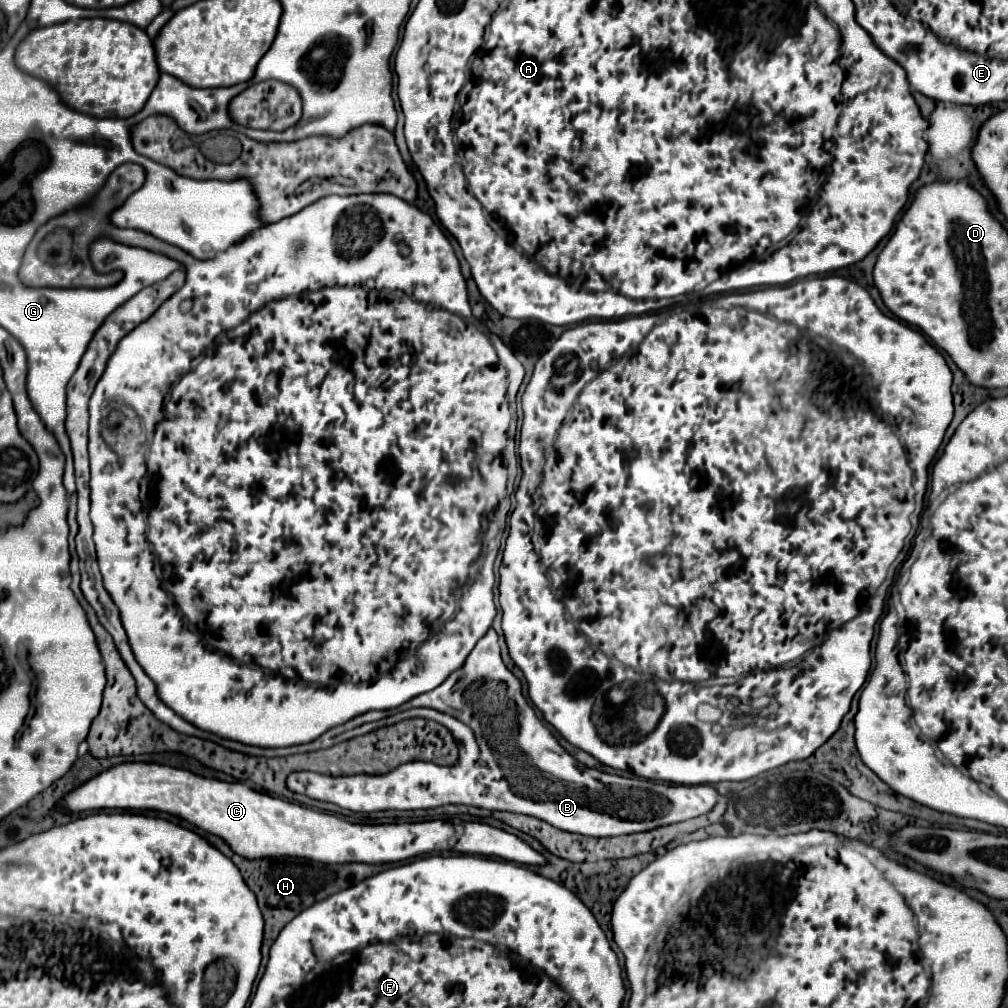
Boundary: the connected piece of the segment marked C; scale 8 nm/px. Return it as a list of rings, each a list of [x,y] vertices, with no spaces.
[[[128,762],[118,764],[96,778],[88,780],[74,792],[70,792],[62,800],[62,808],[70,808],[72,812],[96,810],[96,808],[122,808],[122,810],[160,810],[188,820],[190,824],[216,834],[228,842],[228,846],[244,858],[270,858],[270,856],[300,856],[324,864],[344,864],[344,862],[400,862],[420,854],[430,854],[432,850],[448,850],[448,840],[454,834],[454,826],[444,820],[428,820],[428,822],[404,822],[404,824],[350,824],[334,814],[314,812],[310,808],[302,808],[298,804],[290,804],[286,800],[256,792],[242,782],[220,782],[212,778],[196,776],[188,770],[178,770],[162,764],[146,764],[146,762]]]

